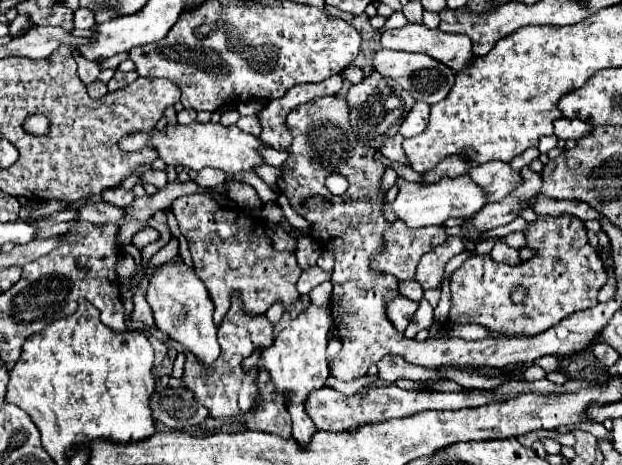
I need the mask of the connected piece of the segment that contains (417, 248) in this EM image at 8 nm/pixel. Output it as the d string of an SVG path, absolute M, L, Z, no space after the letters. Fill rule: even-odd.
M397 220L385 230L385 234L383 234L383 250L373 254L371 268L375 272L379 272L379 274L393 274L397 280L411 280L415 276L415 268L417 268L421 256L427 254L429 250L437 248L445 240L447 240L445 226L433 226L433 228L429 226L429 228L411 230L409 226L405 226L405 222Z

